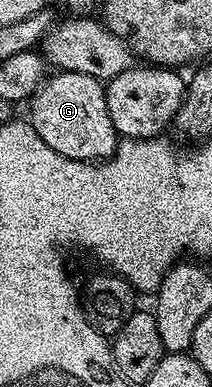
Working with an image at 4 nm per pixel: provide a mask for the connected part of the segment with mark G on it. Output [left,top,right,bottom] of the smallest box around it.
[30,71,118,163]

